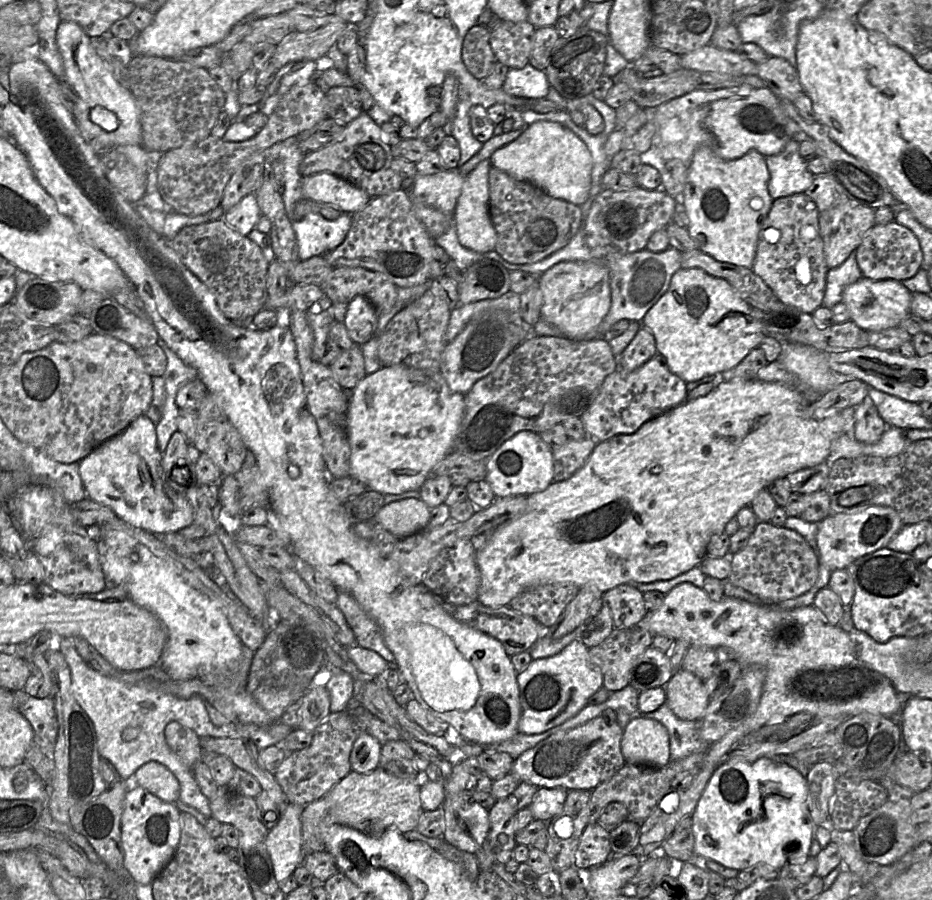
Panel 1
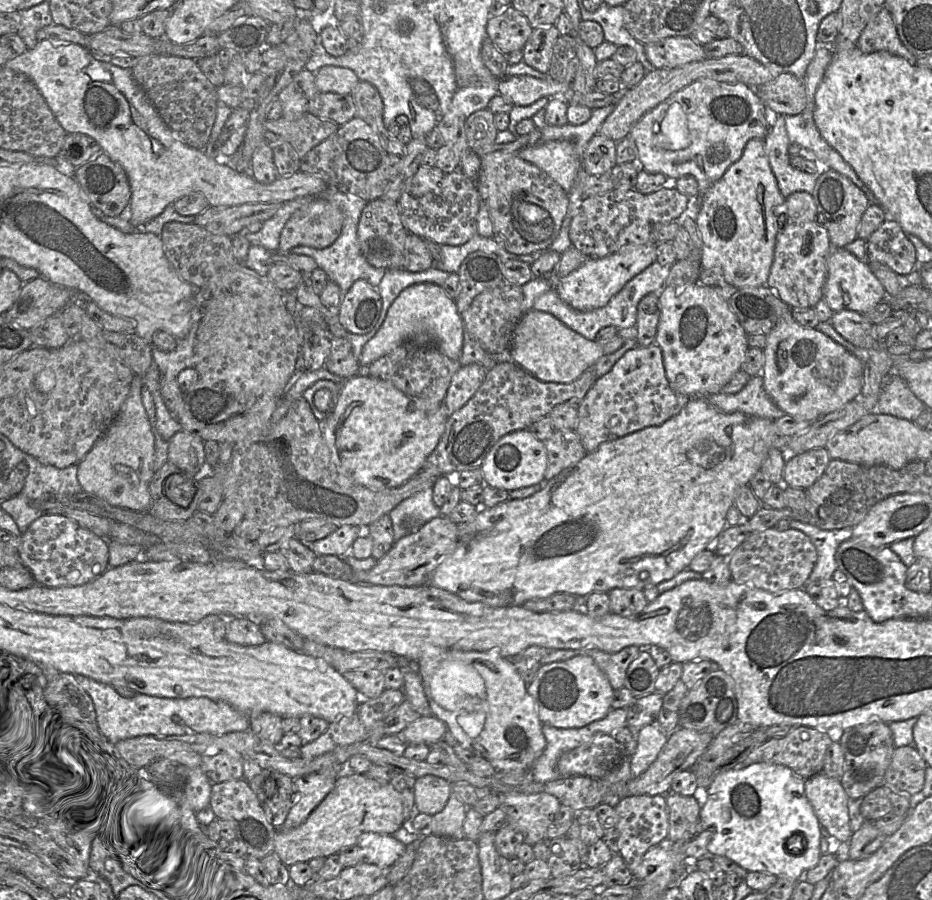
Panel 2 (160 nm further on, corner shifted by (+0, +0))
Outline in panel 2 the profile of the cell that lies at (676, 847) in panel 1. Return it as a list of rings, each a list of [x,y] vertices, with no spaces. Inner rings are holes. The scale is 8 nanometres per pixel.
[[[673,791],[663,796],[669,809],[668,839],[675,843],[693,833],[700,821],[701,808],[693,796],[681,796]]]

